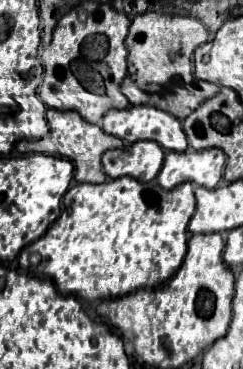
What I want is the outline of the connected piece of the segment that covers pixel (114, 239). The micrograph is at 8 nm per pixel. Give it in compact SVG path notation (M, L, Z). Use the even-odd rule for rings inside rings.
M119 177L119 179L111 179L111 181L105 181L105 183L77 183L73 185L65 197L63 197L63 211L61 215L57 217L57 221L45 231L43 237L39 237L37 241L33 241L31 245L27 245L21 255L19 255L19 265L25 273L33 275L33 277L45 277L49 281L55 283L57 291L61 295L77 295L77 297L83 297L83 299L107 299L107 297L119 297L119 295L127 295L131 291L137 291L137 289L147 289L147 287L157 287L159 283L163 283L169 275L173 275L179 265L183 263L183 257L185 257L185 251L187 251L187 239L189 239L189 233L187 233L187 223L191 219L195 211L195 195L193 195L193 183L185 181L181 185L177 185L175 189L163 189L161 185L157 185L157 181L149 181L149 183L143 183L143 181L137 181L133 177Z

